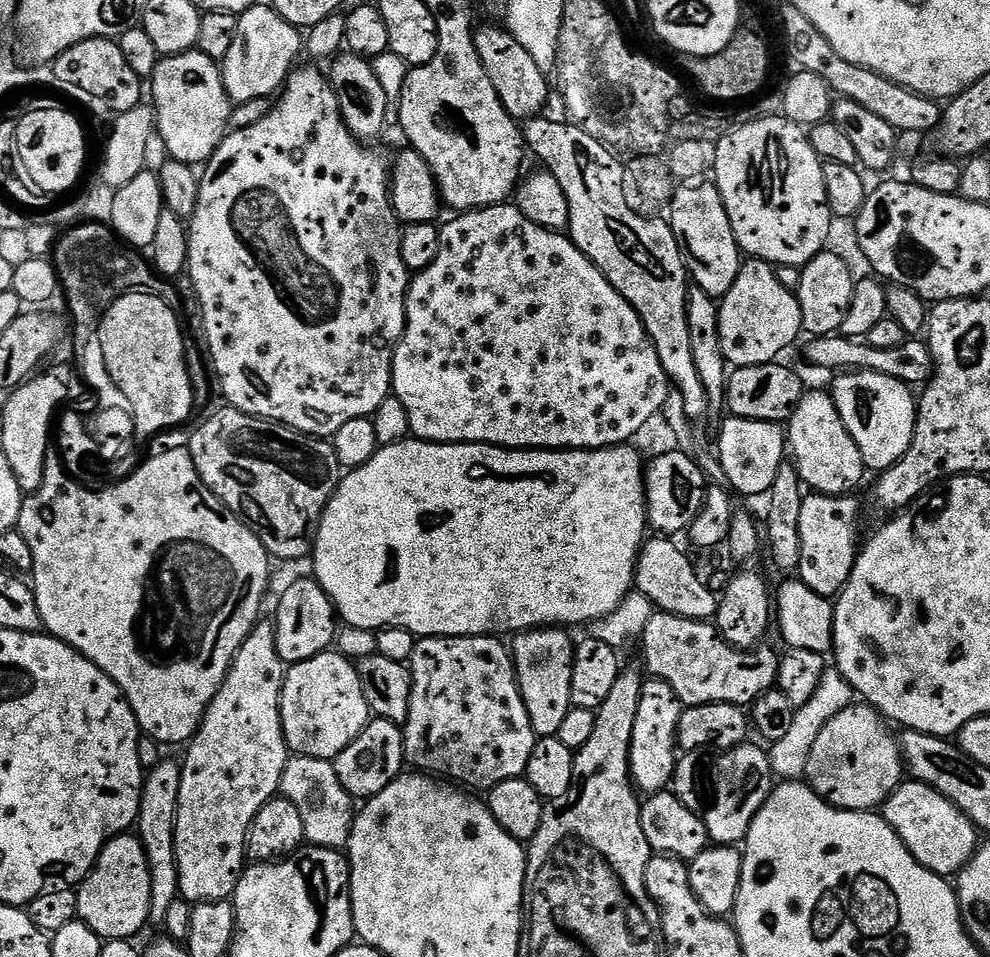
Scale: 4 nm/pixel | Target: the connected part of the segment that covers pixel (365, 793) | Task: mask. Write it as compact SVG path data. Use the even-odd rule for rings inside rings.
M379 718L369 719L362 734L358 734L358 738L354 738L354 742L336 756L334 763L338 782L342 782L344 789L357 801L367 802L382 794L382 790L386 790L386 786L390 786L390 782L394 782L406 768L401 725Z

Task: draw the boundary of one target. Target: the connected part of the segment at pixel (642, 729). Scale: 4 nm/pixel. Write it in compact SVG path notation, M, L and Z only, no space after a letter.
M645 679L642 686L642 702L638 702L638 718L634 721L634 738L630 750L632 782L641 793L663 792L671 785L678 759L676 735L681 711L680 700L665 680Z

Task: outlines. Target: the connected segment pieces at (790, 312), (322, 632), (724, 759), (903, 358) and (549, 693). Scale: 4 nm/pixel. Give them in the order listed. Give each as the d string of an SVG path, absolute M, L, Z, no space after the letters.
M748 258L734 278L734 286L719 301L722 354L733 369L762 366L779 361L780 356L804 332L802 310L796 293L778 282L776 268L766 260Z
M315 578L296 580L280 596L276 604L276 649L285 665L306 662L335 645L338 631L336 606Z
M745 742L736 748L730 748L719 753L720 761L714 764L714 795L710 800L710 807L703 813L704 825L708 831L708 839L712 844L730 844L733 846L743 845L748 831L752 825L752 819L762 810L766 798L772 793L774 777L770 758L767 751L759 743Z
M843 334L817 336L807 341L804 352L808 360L816 368L840 368L836 370L859 370L861 372L877 372L886 374L890 378L898 378L898 382L909 386L923 386L932 378L934 365L932 351L927 343L920 338L907 338L898 346L889 349L878 349L861 342L856 338L849 338Z
M560 626L534 628L519 633L513 639L516 641L510 644L522 702L526 706L526 714L530 714L530 722L537 737L555 736L566 714L572 709L570 678L574 678L576 644L564 632L567 631Z

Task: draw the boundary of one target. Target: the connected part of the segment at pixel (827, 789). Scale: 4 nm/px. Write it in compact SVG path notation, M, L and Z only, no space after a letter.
M871 706L842 710L822 726L822 734L814 741L808 759L807 783L827 804L846 812L879 809L906 776L904 757L891 730L884 717Z

